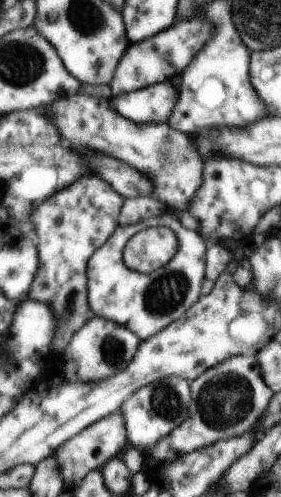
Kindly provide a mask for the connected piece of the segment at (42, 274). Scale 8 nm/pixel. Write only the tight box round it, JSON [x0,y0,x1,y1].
[27,176,125,362]

